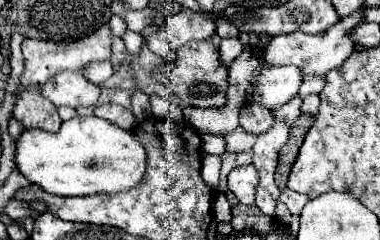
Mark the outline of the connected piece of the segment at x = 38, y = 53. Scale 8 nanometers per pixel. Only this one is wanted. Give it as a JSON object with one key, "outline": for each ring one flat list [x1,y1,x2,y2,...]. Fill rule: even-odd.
{"outline":[[102,25,98,31,94,31,92,35,78,39,78,41,70,41,70,43,52,43,52,41,36,41,36,39,26,39,22,43,22,53,26,59,26,69,20,77,22,85,18,89,18,93,22,89,26,89,28,85,44,85,50,77,54,77,58,71,64,69,72,69,72,71,80,71,86,63,90,61,100,61,100,59,108,59,110,57,110,43,112,43,112,33,108,25]]}

